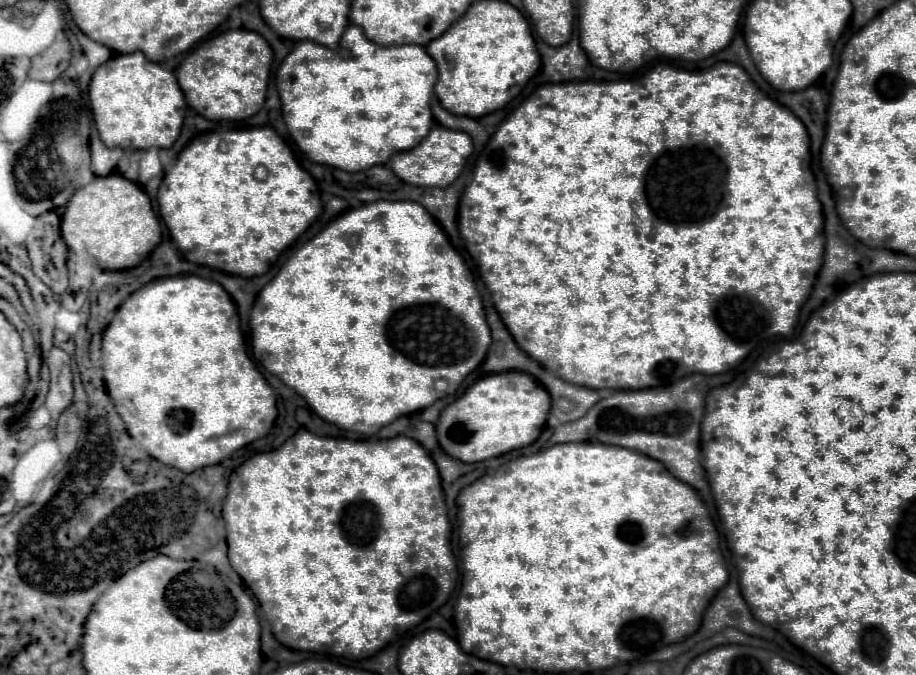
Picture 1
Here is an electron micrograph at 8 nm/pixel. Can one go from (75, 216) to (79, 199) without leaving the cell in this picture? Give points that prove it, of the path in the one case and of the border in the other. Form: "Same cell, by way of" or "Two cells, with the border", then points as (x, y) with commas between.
Same cell, by way of (75, 208)

